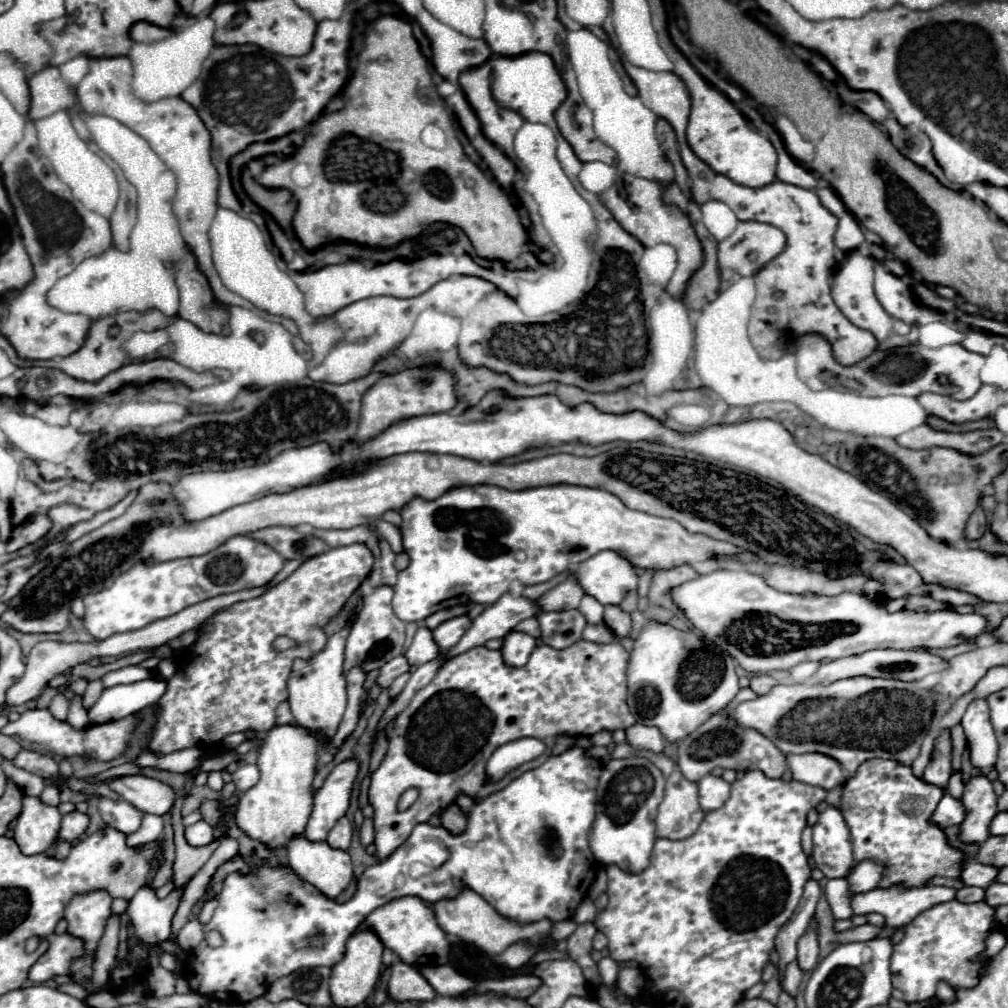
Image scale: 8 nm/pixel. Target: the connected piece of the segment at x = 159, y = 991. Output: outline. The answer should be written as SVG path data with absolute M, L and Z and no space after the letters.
M156 966L150 976L148 976L148 984L150 984L150 990L154 996L162 998L162 996L170 996L174 992L174 984L176 984L176 978L172 972L168 972L166 968L162 966Z

